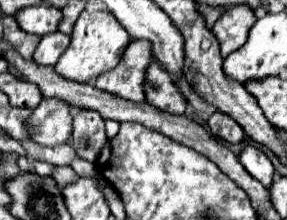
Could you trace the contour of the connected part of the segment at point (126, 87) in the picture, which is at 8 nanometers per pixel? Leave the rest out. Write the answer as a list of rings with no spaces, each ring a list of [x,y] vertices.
[[[134,40],[128,44],[120,64],[96,78],[96,88],[112,92],[132,102],[144,102],[144,76],[148,64],[154,62],[152,44],[148,40]]]

